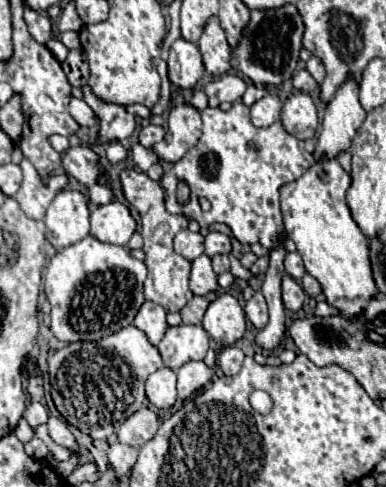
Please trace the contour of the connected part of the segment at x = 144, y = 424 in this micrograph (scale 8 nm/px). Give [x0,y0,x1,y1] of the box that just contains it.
[118,407,160,449]

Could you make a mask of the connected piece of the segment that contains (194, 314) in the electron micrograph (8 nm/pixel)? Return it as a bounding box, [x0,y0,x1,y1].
[182,297,208,325]

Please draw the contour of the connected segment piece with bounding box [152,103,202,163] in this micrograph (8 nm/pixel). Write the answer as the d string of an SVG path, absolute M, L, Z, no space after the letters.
M180 103L172 107L168 117L168 133L166 137L154 145L152 149L164 161L178 161L190 147L198 143L202 135L202 117L196 107L190 103Z

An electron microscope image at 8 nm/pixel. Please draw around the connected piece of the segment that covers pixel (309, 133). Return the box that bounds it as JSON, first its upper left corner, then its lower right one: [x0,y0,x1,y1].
[282,91,318,139]

